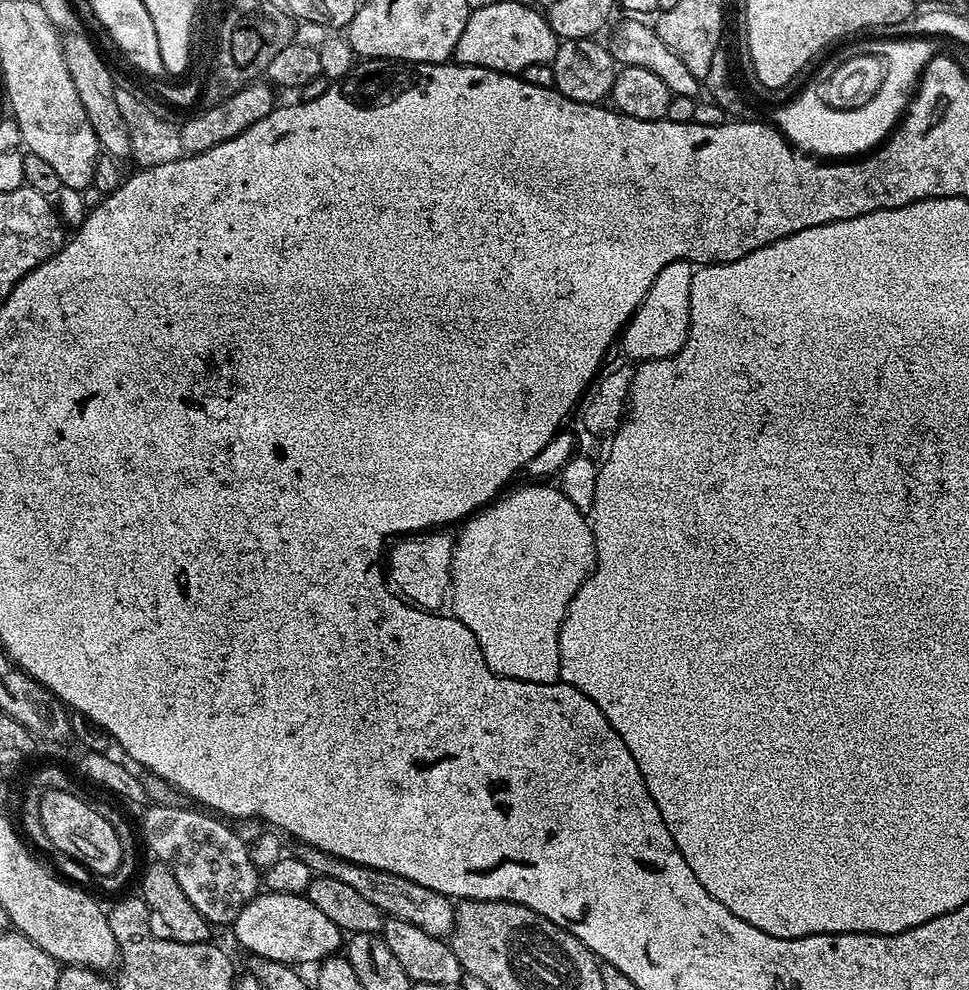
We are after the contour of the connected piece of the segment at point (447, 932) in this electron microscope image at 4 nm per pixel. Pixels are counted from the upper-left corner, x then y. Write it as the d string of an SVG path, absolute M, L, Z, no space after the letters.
M304 846L299 850L301 851L299 859L313 874L328 876L332 880L350 886L357 894L362 894L366 902L378 906L378 910L384 913L385 917L401 919L402 922L418 926L418 929L424 930L430 936L451 937L456 909L449 897L431 892L426 886L418 886L418 882L410 882L408 878L402 878L398 874L390 874L386 870L374 870L370 866L362 866L349 860L339 860L338 857L326 854L317 848Z

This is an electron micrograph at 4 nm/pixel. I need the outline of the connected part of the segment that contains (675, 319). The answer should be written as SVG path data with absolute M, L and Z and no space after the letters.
M675 260L659 272L620 335L620 347L632 362L671 357L685 344L689 330L690 282L693 281L693 274L693 263L688 260Z

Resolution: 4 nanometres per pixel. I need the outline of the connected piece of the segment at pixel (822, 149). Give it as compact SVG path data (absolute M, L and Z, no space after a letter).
M903 38L854 45L852 53L841 64L822 73L813 84L805 83L795 97L775 109L775 127L783 133L789 144L817 158L856 158L875 149L903 117L919 85L920 73L934 55L931 42L928 38Z

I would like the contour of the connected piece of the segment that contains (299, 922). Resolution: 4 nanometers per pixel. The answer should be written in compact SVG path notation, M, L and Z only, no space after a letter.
M269 890L261 891L245 905L235 920L234 931L238 942L246 950L253 951L254 954L261 955L264 959L272 959L274 962L293 966L301 966L300 964L319 965L321 960L337 955L346 940L345 933L341 932L338 926L334 926L334 922L330 922L330 918L326 918L326 914L322 914L322 910L318 910L318 906L314 906L314 902L310 902L307 895Z

